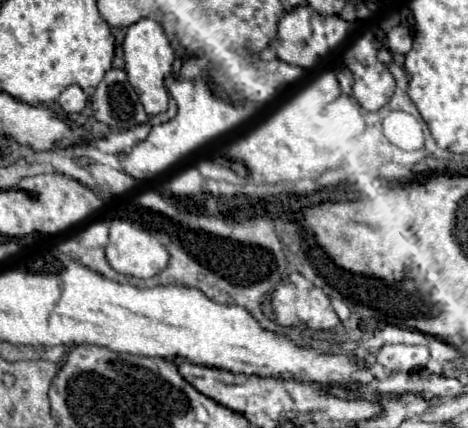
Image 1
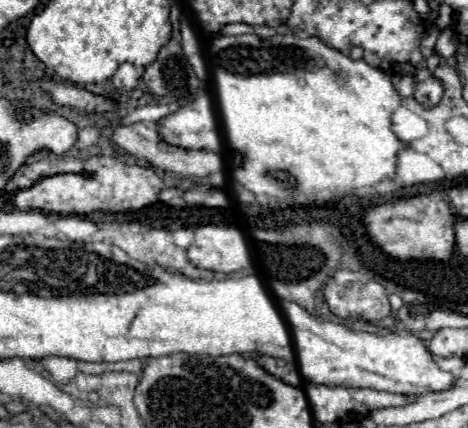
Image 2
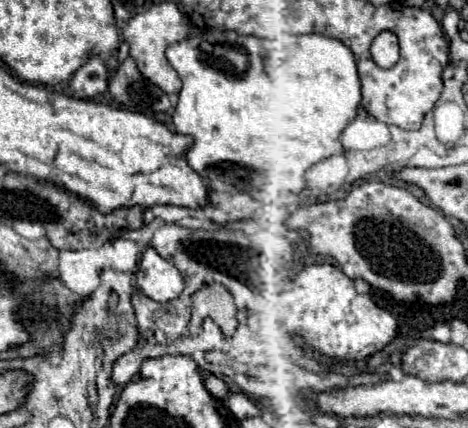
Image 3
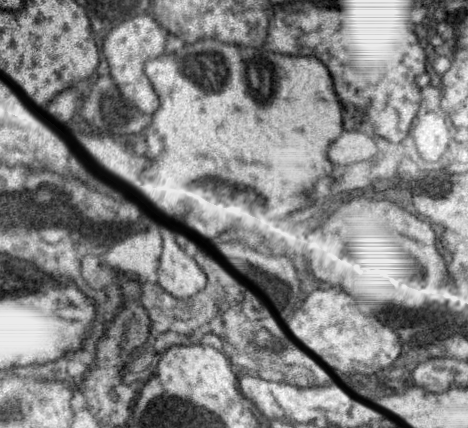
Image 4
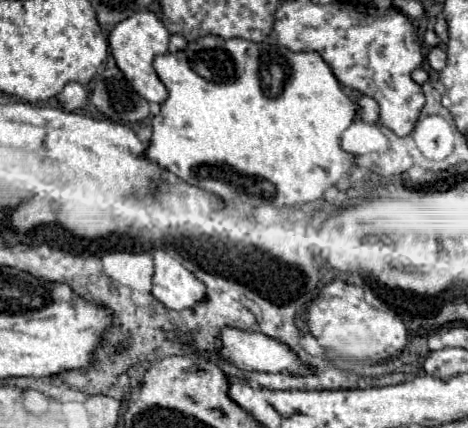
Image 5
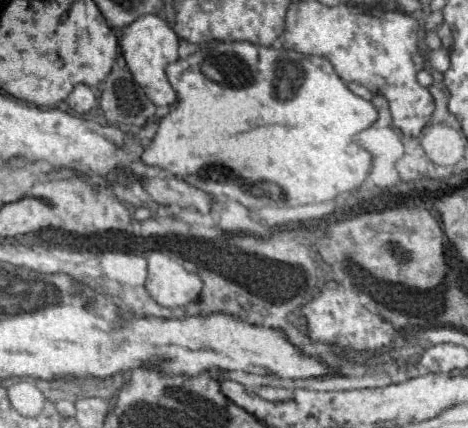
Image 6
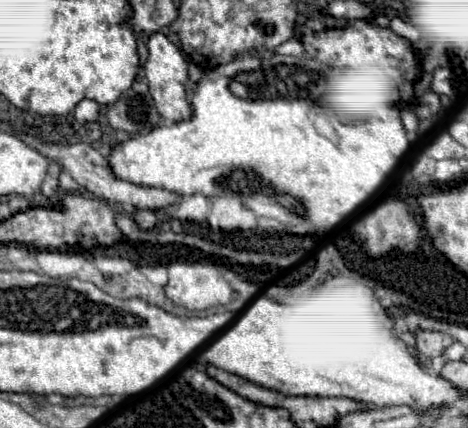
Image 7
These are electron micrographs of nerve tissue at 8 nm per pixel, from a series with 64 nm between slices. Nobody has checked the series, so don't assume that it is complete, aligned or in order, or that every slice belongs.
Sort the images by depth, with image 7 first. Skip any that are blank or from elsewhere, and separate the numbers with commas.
7, 2, 1, 6, 5, 4, 3

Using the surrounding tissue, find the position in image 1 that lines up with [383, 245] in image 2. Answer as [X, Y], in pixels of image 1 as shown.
[336, 254]

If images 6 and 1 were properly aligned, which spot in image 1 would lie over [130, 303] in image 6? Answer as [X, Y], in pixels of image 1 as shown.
[86, 269]

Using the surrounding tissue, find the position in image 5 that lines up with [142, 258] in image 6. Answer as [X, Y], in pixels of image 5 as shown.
[150, 260]

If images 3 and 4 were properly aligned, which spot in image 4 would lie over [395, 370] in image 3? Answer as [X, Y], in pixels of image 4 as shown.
[401, 388]

